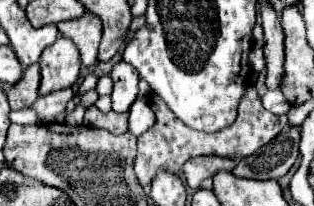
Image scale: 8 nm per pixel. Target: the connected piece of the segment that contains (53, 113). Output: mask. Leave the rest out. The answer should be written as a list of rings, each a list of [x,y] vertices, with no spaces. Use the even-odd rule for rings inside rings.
[[[62,89],[62,91],[54,91],[50,95],[40,95],[32,109],[36,111],[36,115],[40,117],[40,121],[44,123],[52,123],[56,121],[56,117],[66,109],[66,103],[74,97],[72,89]]]

